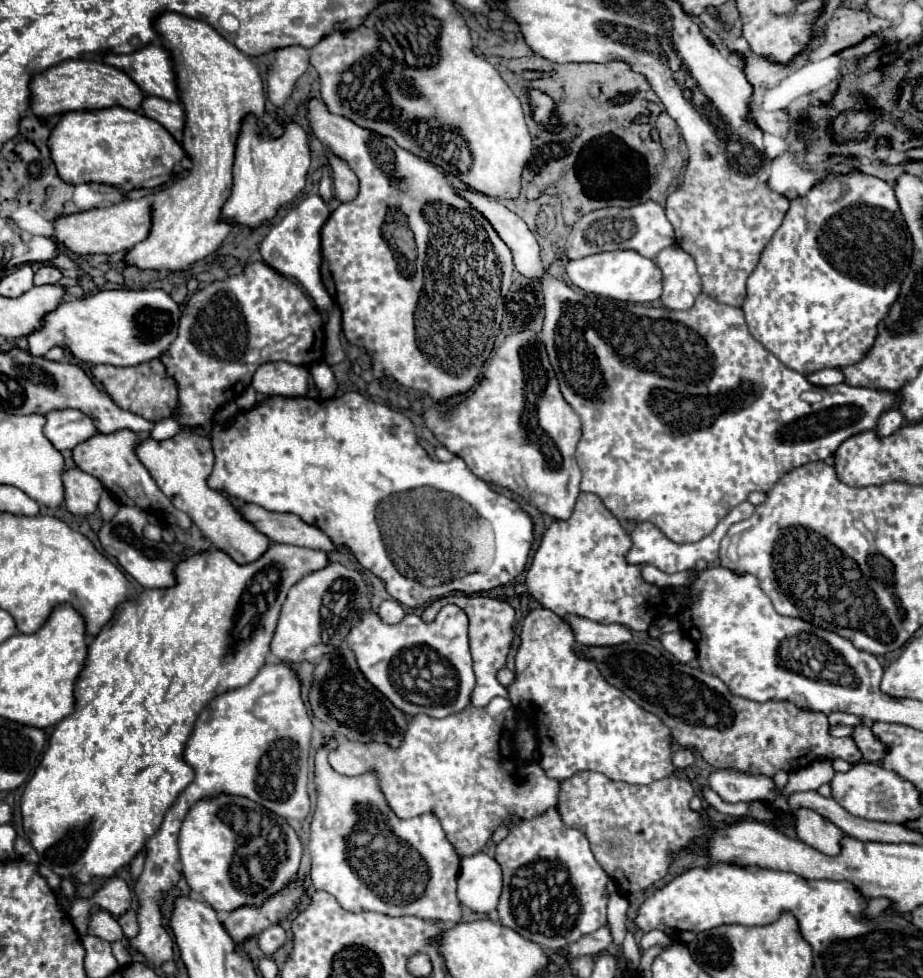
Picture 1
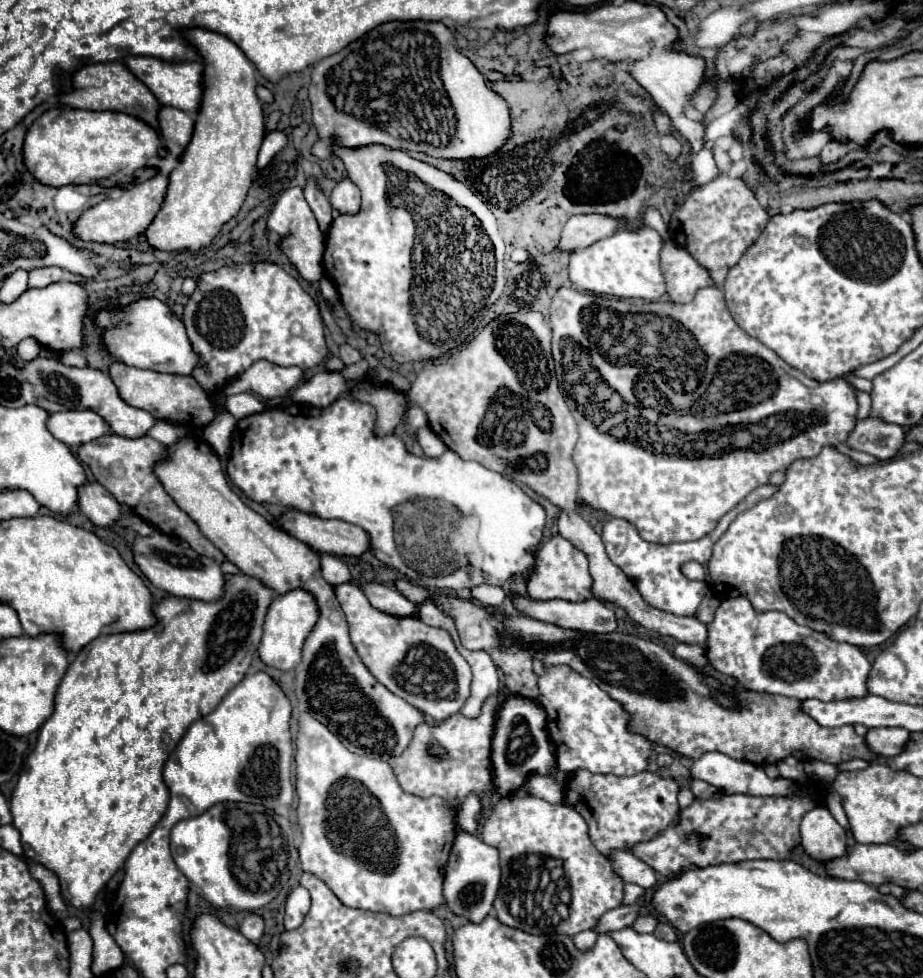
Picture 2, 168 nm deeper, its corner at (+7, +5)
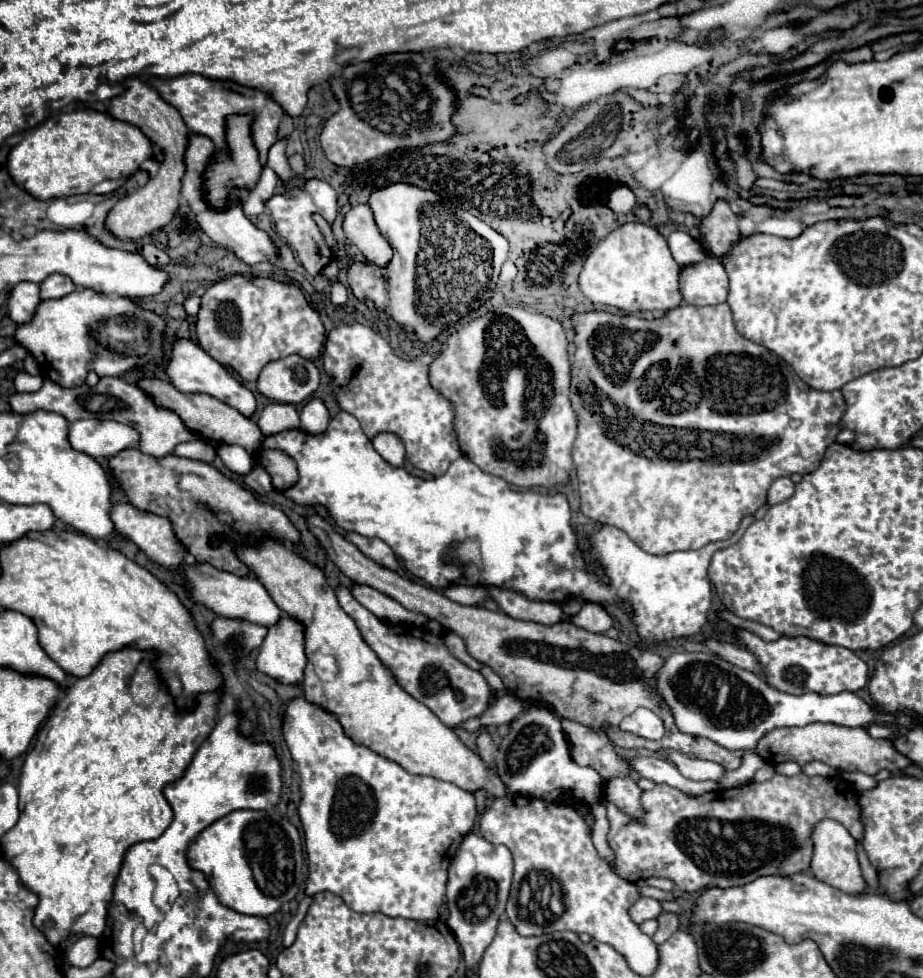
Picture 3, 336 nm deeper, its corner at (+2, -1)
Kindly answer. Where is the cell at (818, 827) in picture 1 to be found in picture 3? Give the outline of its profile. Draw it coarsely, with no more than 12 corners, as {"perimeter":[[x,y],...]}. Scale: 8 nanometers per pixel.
{"perimeter":[[836,820],[816,824],[812,874],[862,894],[856,840]]}

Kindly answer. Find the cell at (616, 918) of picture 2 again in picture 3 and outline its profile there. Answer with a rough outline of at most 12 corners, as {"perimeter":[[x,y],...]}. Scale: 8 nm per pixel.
{"perimeter":[[638,898],[632,920],[640,924],[656,918],[662,906],[654,898]]}

